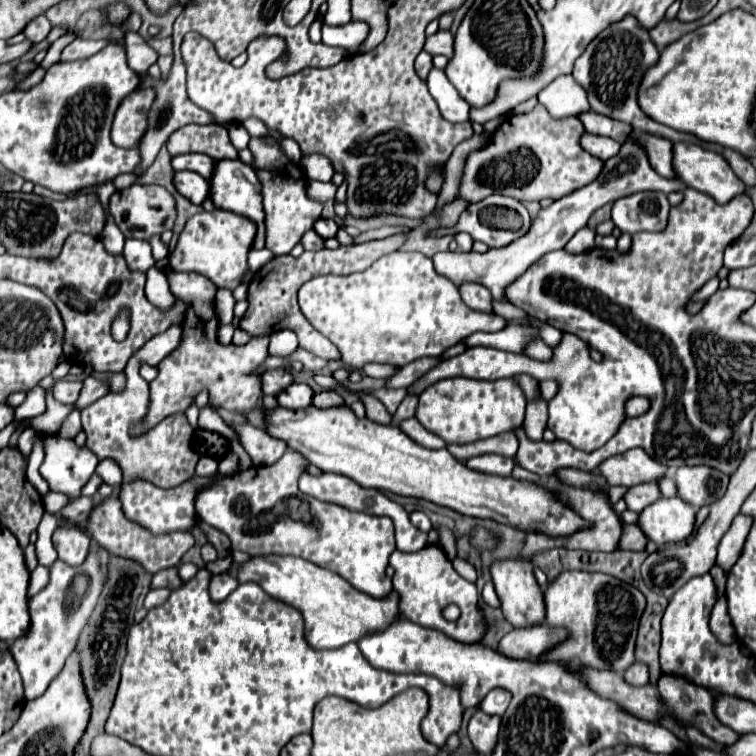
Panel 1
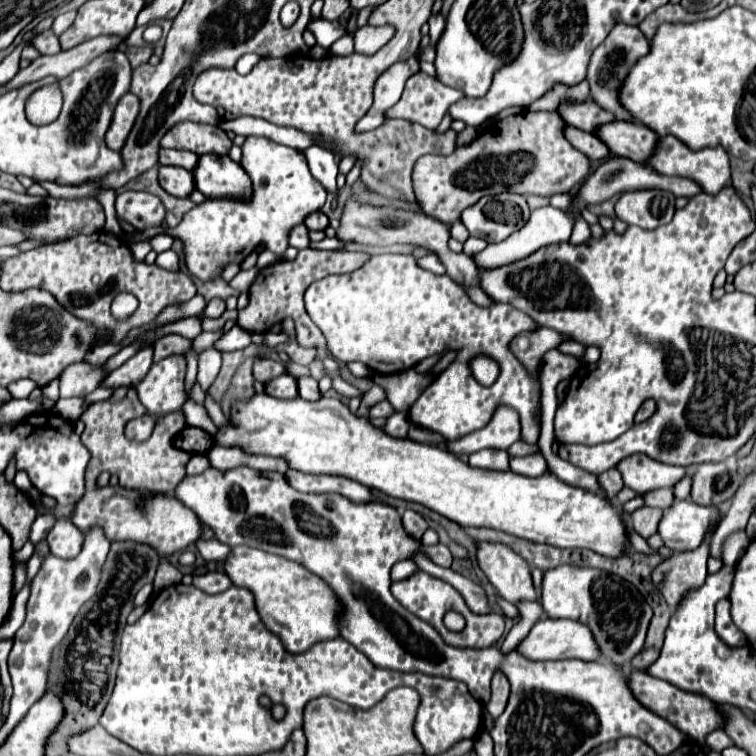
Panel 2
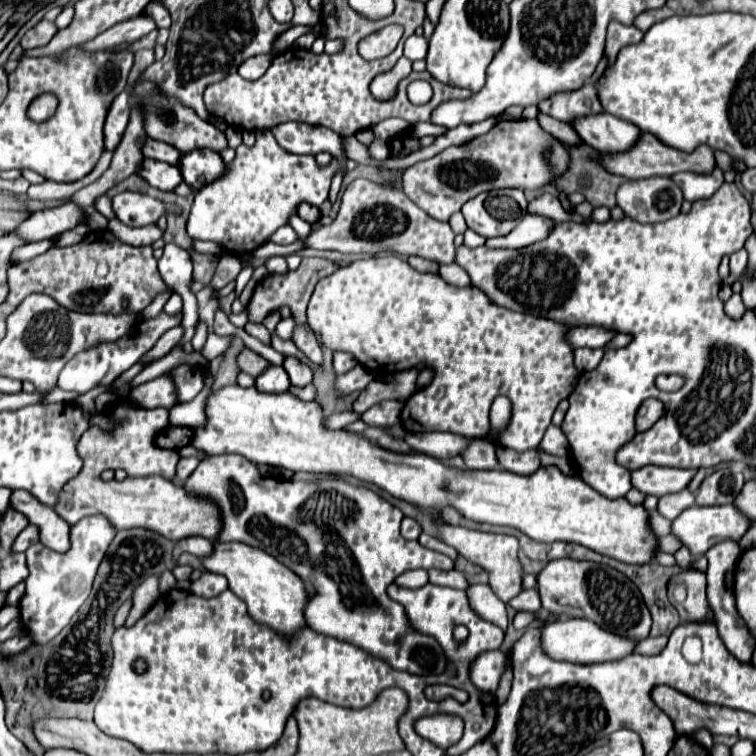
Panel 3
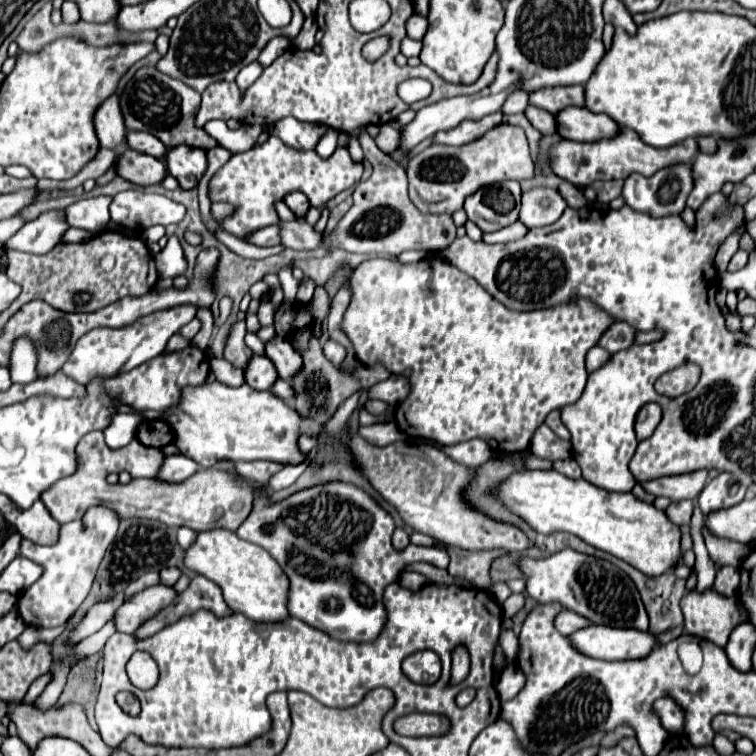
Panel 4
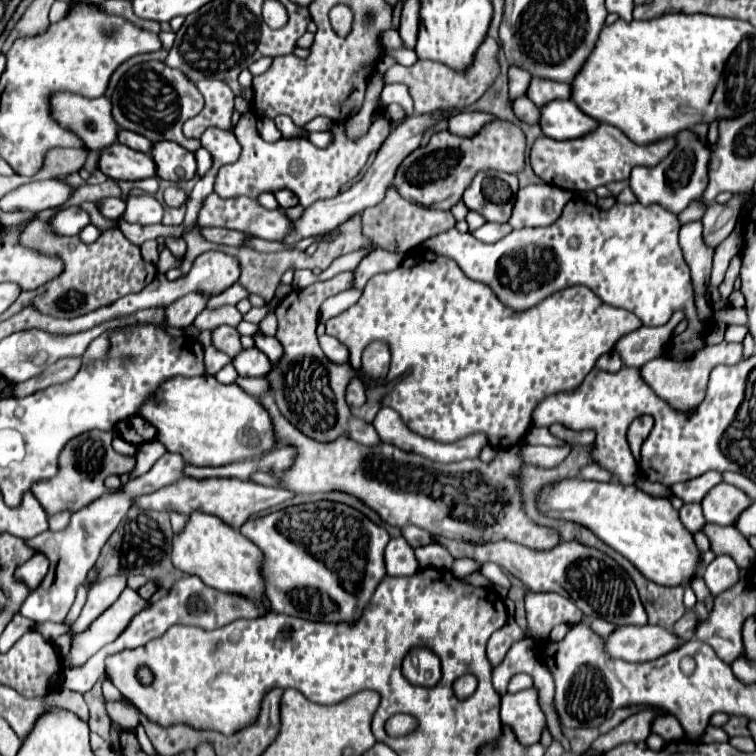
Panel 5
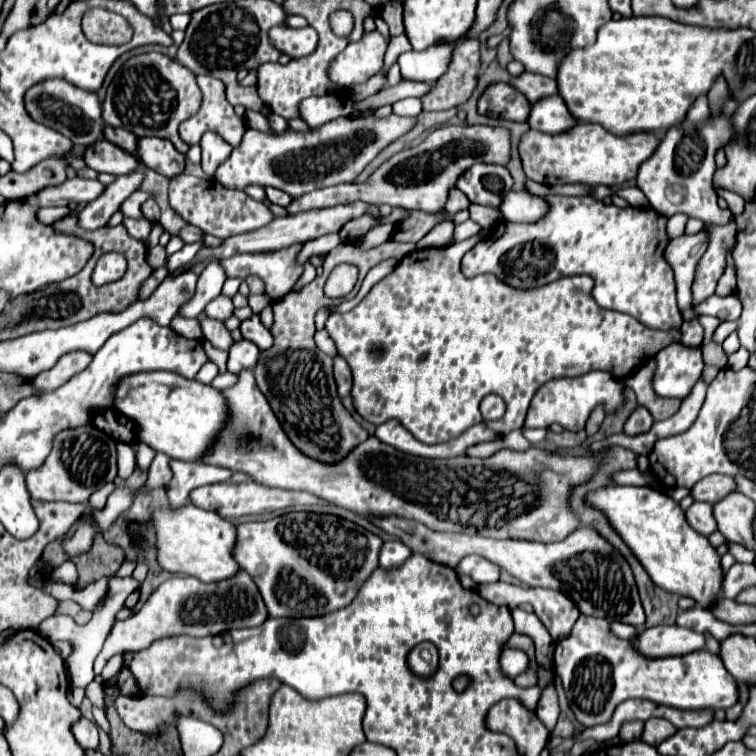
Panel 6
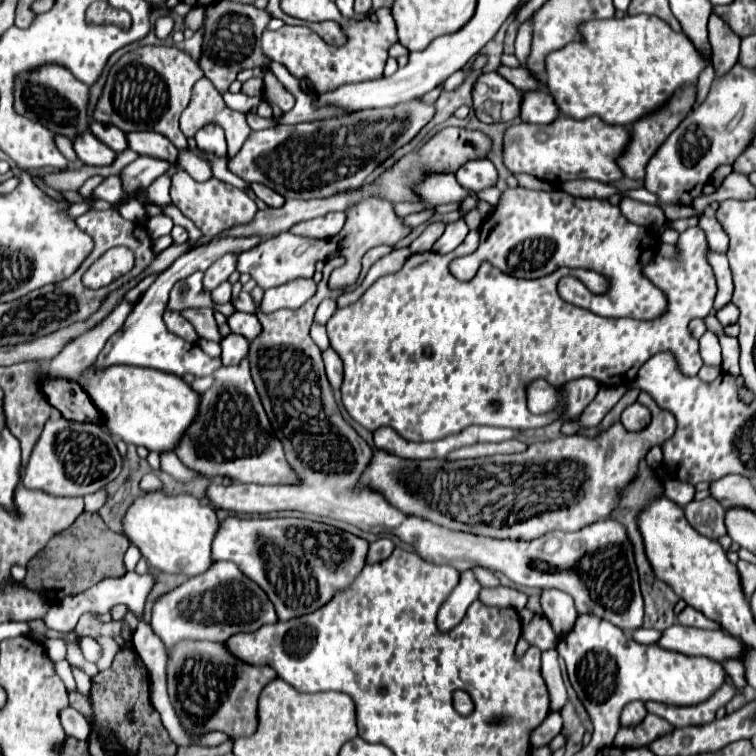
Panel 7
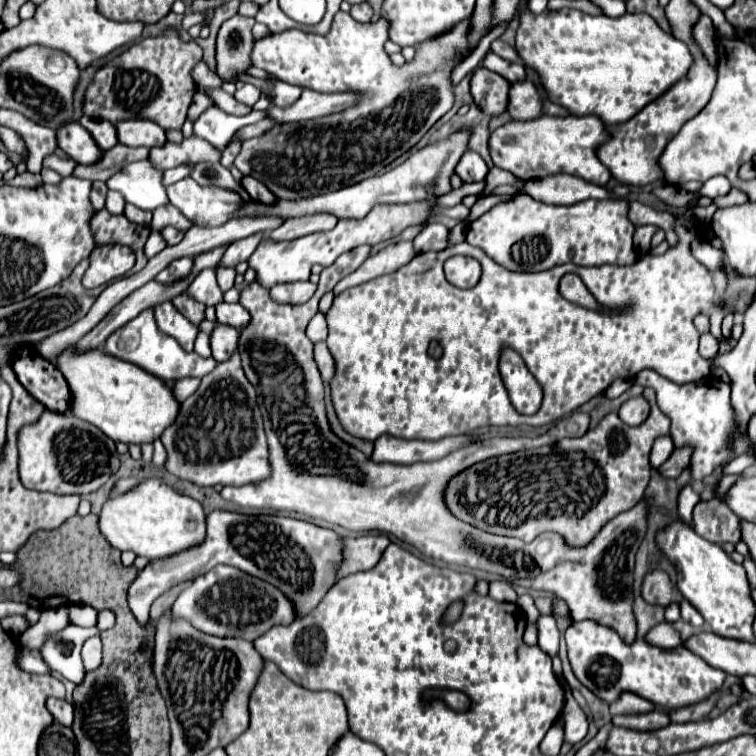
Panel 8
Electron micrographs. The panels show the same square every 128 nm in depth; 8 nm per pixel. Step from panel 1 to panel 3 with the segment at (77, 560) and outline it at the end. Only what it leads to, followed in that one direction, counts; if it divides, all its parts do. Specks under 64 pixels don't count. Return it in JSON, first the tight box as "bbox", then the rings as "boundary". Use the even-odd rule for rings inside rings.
{"bbox":[10,490,70,552],"boundary":[[[14,490],[10,504],[12,504],[12,508],[16,508],[24,516],[28,516],[32,524],[36,524],[40,528],[40,542],[44,546],[48,546],[56,552],[68,550],[70,524],[66,520],[60,520],[60,516],[56,514],[54,508],[40,504],[40,500],[34,500],[34,496],[24,490]]]}

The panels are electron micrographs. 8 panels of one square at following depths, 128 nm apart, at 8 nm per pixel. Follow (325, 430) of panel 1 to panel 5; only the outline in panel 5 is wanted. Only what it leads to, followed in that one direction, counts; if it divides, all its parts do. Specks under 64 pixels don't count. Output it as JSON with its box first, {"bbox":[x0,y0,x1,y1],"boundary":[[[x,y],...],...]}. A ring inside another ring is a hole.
{"bbox":[140,376,700,586],"boundary":[[[176,376],[158,390],[158,398],[146,402],[140,408],[140,416],[144,416],[150,424],[156,426],[158,430],[158,440],[170,450],[178,452],[184,456],[188,464],[194,466],[224,466],[232,462],[242,462],[242,460],[252,460],[256,456],[262,456],[270,450],[274,450],[276,438],[274,438],[274,428],[272,420],[268,416],[268,410],[260,404],[258,398],[250,396],[244,392],[238,384],[220,384],[214,376],[200,376],[200,378],[184,378]],[[566,478],[540,488],[536,508],[546,518],[568,520],[594,532],[604,544],[628,558],[648,580],[662,586],[686,584],[698,570],[700,552],[668,498],[654,498],[636,486]]]}

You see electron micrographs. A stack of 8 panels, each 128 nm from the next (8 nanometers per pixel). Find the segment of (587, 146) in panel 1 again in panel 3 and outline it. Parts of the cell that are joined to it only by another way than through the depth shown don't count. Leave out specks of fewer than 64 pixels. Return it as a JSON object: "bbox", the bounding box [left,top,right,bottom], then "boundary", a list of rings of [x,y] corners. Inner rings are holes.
{"bbox":[538,114,584,146],"boundary":[[[538,114],[538,120],[540,120],[540,126],[550,132],[552,136],[556,136],[560,142],[568,144],[568,146],[580,146],[584,144],[578,136],[578,132],[572,128],[572,124],[566,124],[566,122],[560,122],[560,120],[554,120],[552,116],[546,116],[546,114]]]}

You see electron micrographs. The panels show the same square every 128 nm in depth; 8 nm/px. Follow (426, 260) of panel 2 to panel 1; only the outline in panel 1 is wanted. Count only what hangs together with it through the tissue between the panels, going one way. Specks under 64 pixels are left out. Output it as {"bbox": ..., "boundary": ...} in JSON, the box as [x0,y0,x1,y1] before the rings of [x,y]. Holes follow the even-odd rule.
{"bbox":[432,138,686,302],"boundary":[[[628,138],[622,144],[622,150],[606,160],[602,174],[598,176],[598,180],[594,180],[592,184],[556,200],[554,204],[550,204],[548,208],[542,208],[538,218],[532,222],[532,228],[526,236],[514,240],[512,244],[498,248],[498,250],[488,250],[486,254],[476,254],[476,252],[438,252],[432,256],[434,268],[438,274],[446,276],[448,280],[452,280],[452,284],[466,284],[466,282],[474,282],[474,284],[484,284],[492,298],[498,302],[506,302],[504,290],[508,288],[508,284],[512,284],[512,280],[516,280],[516,276],[524,274],[536,260],[540,260],[540,256],[552,252],[552,250],[560,250],[566,246],[566,242],[580,230],[586,226],[590,214],[598,208],[602,208],[608,202],[616,202],[618,198],[642,192],[642,190],[658,190],[658,192],[674,192],[674,190],[684,190],[686,186],[680,180],[666,180],[660,174],[654,172],[654,168],[648,164],[648,154],[644,152],[644,146],[640,146],[640,142],[636,138]]]}

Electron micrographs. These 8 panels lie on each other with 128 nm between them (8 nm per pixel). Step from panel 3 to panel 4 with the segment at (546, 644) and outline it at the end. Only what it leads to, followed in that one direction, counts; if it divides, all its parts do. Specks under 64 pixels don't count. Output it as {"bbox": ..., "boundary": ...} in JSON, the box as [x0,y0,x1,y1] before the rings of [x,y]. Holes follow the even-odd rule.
{"bbox":[568,624,656,660],"boundary":[[[588,624],[568,636],[572,646],[596,660],[628,660],[642,658],[656,646],[656,638],[636,628],[612,628]]]}

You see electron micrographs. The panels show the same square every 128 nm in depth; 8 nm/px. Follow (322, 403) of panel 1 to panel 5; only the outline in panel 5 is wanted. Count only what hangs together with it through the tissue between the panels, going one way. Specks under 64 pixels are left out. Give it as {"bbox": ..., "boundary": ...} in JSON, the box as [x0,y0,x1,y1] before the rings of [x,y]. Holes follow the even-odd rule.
{"bbox":[254,334,284,364],"boundary":[[[258,334],[258,336],[254,336],[254,342],[256,342],[256,348],[262,350],[270,358],[272,364],[276,364],[276,360],[280,360],[280,356],[284,356],[284,348],[274,336]]]}

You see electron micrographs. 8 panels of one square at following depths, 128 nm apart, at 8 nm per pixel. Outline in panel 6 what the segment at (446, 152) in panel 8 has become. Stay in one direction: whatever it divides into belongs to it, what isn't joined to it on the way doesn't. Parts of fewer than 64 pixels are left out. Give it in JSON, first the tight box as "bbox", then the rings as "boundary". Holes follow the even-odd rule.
{"bbox":[446,190,470,216],"boundary":[[[452,190],[450,192],[450,196],[448,196],[448,202],[446,202],[446,212],[450,214],[450,216],[454,216],[456,212],[460,212],[460,210],[466,210],[470,206],[470,202],[468,202],[468,198],[460,192],[460,190]]]}

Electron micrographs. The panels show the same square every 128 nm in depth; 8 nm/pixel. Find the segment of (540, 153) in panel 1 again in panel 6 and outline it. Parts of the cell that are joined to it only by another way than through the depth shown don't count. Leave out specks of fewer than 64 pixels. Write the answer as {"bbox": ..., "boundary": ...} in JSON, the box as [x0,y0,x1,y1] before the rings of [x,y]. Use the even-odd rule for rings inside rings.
{"bbox":[286,126,510,214],"boundary":[[[440,126],[428,134],[428,138],[418,144],[416,148],[406,148],[394,154],[388,162],[384,162],[366,182],[362,184],[338,184],[330,188],[322,188],[302,198],[292,200],[286,208],[288,214],[312,210],[312,208],[326,208],[344,202],[364,200],[370,204],[390,204],[400,208],[420,208],[422,212],[440,212],[448,200],[448,192],[456,188],[456,180],[464,174],[472,164],[500,164],[506,166],[510,162],[510,130],[494,128],[494,126]]]}

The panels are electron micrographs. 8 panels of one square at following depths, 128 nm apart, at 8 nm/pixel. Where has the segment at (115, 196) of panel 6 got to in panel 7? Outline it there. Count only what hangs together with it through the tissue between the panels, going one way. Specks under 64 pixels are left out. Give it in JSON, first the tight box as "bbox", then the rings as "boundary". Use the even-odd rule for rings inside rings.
{"bbox":[120,156,170,200],"boundary":[[[140,156],[132,164],[128,164],[128,168],[120,172],[120,180],[124,180],[124,192],[128,192],[128,200],[136,194],[136,188],[150,186],[152,180],[162,176],[168,168],[170,168],[168,162],[150,156]]]}

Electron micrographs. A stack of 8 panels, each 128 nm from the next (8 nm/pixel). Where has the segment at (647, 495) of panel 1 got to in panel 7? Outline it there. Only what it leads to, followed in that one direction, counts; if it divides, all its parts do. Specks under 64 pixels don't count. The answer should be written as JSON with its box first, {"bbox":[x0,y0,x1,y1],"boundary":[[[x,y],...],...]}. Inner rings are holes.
{"bbox":[684,498,726,538],"boundary":[[[704,498],[700,502],[690,502],[684,506],[684,514],[686,520],[690,522],[690,526],[704,534],[706,538],[720,538],[722,534],[726,534],[726,526],[724,526],[724,508],[714,500],[714,498]]]}

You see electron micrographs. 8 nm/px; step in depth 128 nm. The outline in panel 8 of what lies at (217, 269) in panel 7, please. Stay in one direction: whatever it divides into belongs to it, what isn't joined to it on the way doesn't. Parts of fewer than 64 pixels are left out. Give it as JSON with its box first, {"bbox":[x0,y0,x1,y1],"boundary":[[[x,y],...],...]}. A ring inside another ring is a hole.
{"bbox":[220,234,262,266],"boundary":[[[262,234],[248,236],[248,238],[244,238],[244,240],[232,242],[232,244],[226,248],[226,252],[224,252],[224,256],[222,256],[220,264],[238,266],[240,262],[244,262],[244,260],[248,260],[248,258],[250,258],[250,254],[256,250],[256,246],[258,246],[258,242],[260,242],[260,240],[262,240]]]}

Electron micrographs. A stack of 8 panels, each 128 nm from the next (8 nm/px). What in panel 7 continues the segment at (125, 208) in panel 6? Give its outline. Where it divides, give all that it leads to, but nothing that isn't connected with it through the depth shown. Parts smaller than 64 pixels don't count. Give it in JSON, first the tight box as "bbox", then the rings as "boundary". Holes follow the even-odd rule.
{"bbox":[148,176,170,204],"boundary":[[[160,176],[148,186],[148,200],[154,204],[170,204],[170,176]]]}

